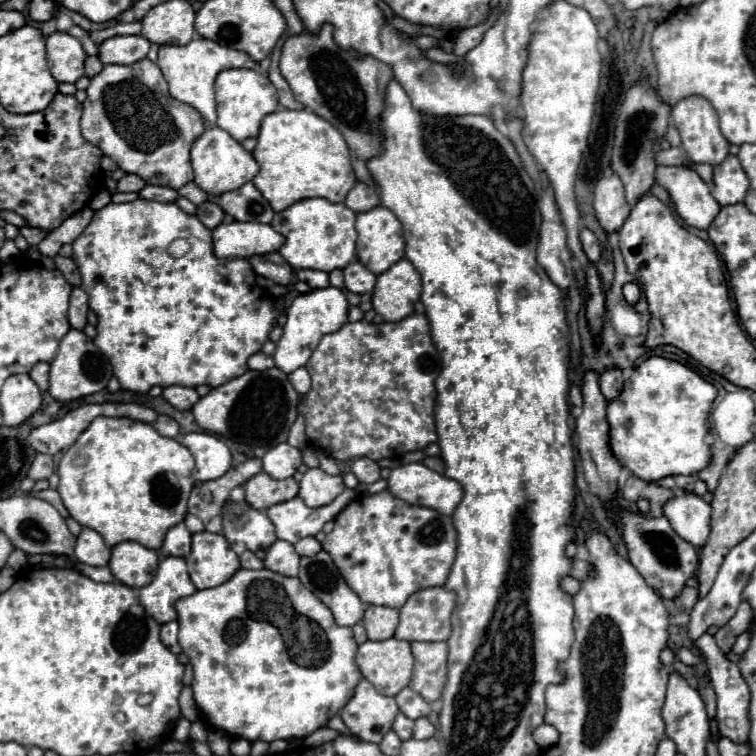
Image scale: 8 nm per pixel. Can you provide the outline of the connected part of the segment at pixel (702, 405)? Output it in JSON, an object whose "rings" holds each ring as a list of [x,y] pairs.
{"rings":[[[650,356],[646,362],[632,370],[630,378],[626,378],[620,396],[608,402],[608,440],[614,458],[634,476],[646,482],[658,482],[664,476],[688,476],[700,472],[710,462],[710,448],[704,444],[704,436],[708,434],[708,414],[716,394],[718,392],[712,384],[704,382],[696,372],[692,372],[684,364],[660,356]]]}

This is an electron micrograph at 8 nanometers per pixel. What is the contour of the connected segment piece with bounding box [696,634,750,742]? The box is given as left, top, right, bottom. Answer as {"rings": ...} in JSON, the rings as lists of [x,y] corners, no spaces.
{"rings":[[[704,634],[696,642],[696,646],[700,648],[700,652],[706,658],[710,682],[712,682],[712,688],[714,688],[714,692],[718,696],[718,714],[716,714],[716,718],[718,718],[720,736],[726,736],[732,742],[748,742],[748,736],[750,736],[750,716],[748,716],[748,708],[750,708],[750,688],[748,688],[746,680],[742,678],[738,666],[732,664],[720,652],[720,648],[716,646],[716,642],[714,642],[714,638],[710,634]]]}

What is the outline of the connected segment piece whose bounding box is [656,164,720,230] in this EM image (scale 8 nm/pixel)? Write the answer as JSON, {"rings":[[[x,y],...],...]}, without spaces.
{"rings":[[[686,164],[656,166],[656,184],[666,188],[678,216],[692,228],[706,230],[720,212],[720,204],[712,198],[710,186]]]}

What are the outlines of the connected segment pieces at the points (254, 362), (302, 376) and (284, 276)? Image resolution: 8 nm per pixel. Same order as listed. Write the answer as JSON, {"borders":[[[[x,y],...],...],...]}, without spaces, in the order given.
{"borders":[[[[256,352],[254,356],[250,356],[248,360],[248,368],[254,368],[254,370],[266,370],[266,368],[272,368],[274,366],[274,360],[270,356],[266,356],[264,352]]],[[[298,368],[298,370],[290,372],[288,380],[290,380],[290,384],[294,384],[294,388],[300,396],[304,396],[310,390],[310,376],[308,376],[306,368]]],[[[272,252],[266,256],[254,256],[254,258],[250,258],[250,264],[256,270],[256,274],[260,274],[280,286],[288,286],[294,280],[294,272],[292,272],[290,264],[286,264],[286,260],[282,260],[282,256],[278,252]]]]}

